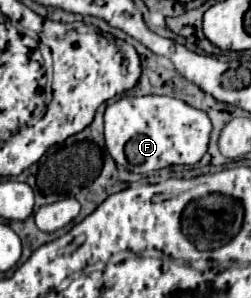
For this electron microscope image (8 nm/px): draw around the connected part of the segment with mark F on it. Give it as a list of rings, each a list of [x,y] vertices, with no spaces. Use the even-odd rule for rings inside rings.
[[[124,96],[106,106],[104,138],[110,156],[126,170],[148,174],[174,164],[196,164],[208,150],[210,118],[172,96]]]

